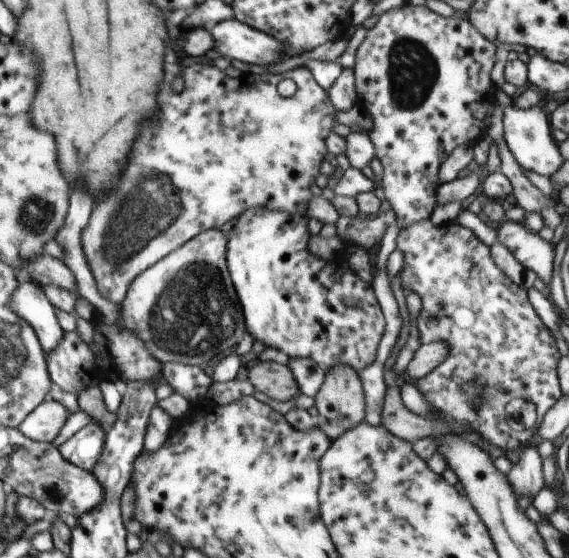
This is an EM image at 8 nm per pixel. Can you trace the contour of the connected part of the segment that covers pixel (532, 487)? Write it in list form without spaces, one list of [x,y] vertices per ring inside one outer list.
[[[528,444],[524,448],[518,463],[505,475],[514,495],[533,501],[536,494],[546,486],[543,480],[542,461],[537,446],[532,447]]]

